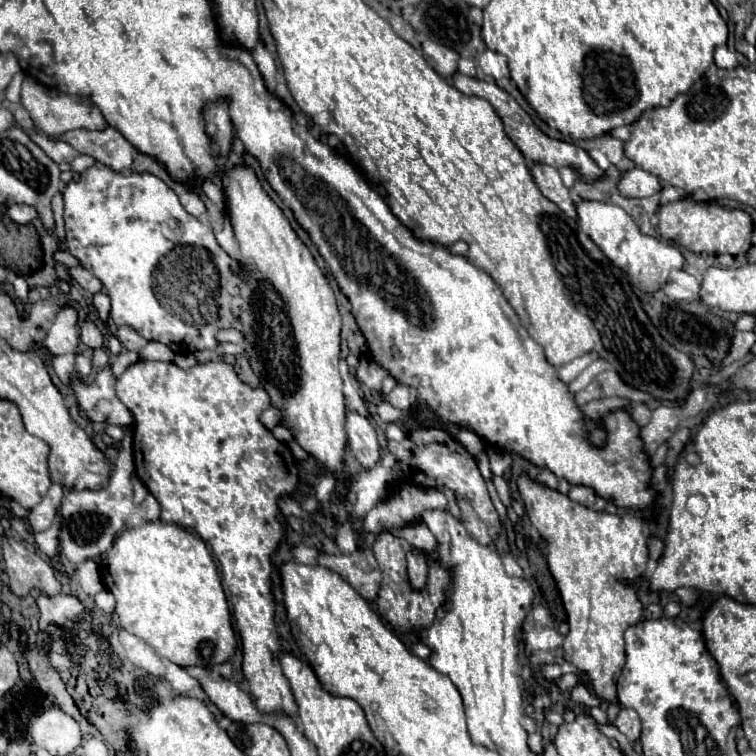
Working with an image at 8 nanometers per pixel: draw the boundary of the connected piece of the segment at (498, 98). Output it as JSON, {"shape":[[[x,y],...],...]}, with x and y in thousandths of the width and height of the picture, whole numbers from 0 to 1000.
{"shape":[[[603,97],[598,102],[598,110],[614,126],[627,126],[627,128],[638,128],[638,131],[648,134],[648,139],[656,144],[656,149],[661,152],[661,157],[667,163],[669,179],[683,189],[683,194],[690,200],[690,205],[696,208],[698,216],[722,216],[722,218],[730,218],[730,221],[759,221],[767,229],[767,234],[780,237],[780,239],[799,234],[799,226],[786,216],[786,210],[770,194],[765,194],[762,189],[751,189],[751,187],[741,187],[741,184],[730,184],[730,181],[720,179],[706,165],[701,152],[680,134],[680,128],[672,126],[667,118],[661,118],[656,110],[643,110],[643,107],[635,107],[635,104],[624,104],[624,102],[616,102],[611,97]]]}

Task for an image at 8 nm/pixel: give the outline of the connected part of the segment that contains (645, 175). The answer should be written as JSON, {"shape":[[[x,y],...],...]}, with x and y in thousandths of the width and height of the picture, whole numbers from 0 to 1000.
{"shape":[[[839,221],[828,229],[823,229],[817,250],[828,261],[857,261],[857,258],[865,258],[873,253],[873,239],[862,229]]]}

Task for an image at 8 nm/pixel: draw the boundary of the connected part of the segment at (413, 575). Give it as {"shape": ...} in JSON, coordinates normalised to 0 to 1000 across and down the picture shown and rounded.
{"shape":[[[545,729],[540,731],[540,761],[542,761],[542,771],[548,779],[558,779],[563,771],[563,758],[566,758],[566,747],[563,747],[563,737],[558,729]]]}

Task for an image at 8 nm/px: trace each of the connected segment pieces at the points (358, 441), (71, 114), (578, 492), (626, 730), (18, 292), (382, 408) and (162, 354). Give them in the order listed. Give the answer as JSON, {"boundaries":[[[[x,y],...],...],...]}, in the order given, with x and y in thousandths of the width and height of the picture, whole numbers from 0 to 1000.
{"boundaries":[[[[463,544],[458,549],[458,575],[460,575],[460,591],[476,610],[476,615],[484,620],[495,618],[497,610],[503,607],[503,589],[492,560],[484,552]]],[[[34,102],[32,110],[29,110],[26,139],[37,147],[40,157],[45,160],[45,168],[53,171],[56,176],[61,176],[63,181],[79,181],[82,176],[95,173],[95,171],[132,171],[132,168],[143,165],[140,157],[135,155],[132,144],[124,136],[119,136],[116,131],[106,131],[106,128],[98,128],[98,126],[63,128],[58,123],[58,115],[42,102]]],[[[770,642],[757,644],[754,652],[751,652],[751,657],[754,657],[757,663],[762,663],[762,665],[778,671],[778,673],[783,673],[783,676],[799,676],[799,671],[802,671],[802,665],[804,665],[802,660],[791,657],[780,644],[770,644]]],[[[828,935],[820,938],[812,959],[817,962],[820,970],[825,970],[833,978],[833,983],[841,983],[847,978],[847,951],[844,951],[841,940],[828,938]]],[[[21,364],[21,369],[16,372],[16,377],[19,377],[21,396],[29,398],[29,401],[34,401],[34,393],[37,393],[37,374],[34,374],[34,369],[29,364]]],[[[505,530],[505,533],[497,536],[497,546],[500,546],[500,552],[503,552],[508,560],[521,560],[521,557],[526,557],[537,544],[529,544],[529,541],[519,538],[513,530]]],[[[198,451],[188,464],[185,464],[188,475],[201,475],[201,478],[230,478],[230,467],[225,459],[220,459],[217,454],[209,451]]]]}

